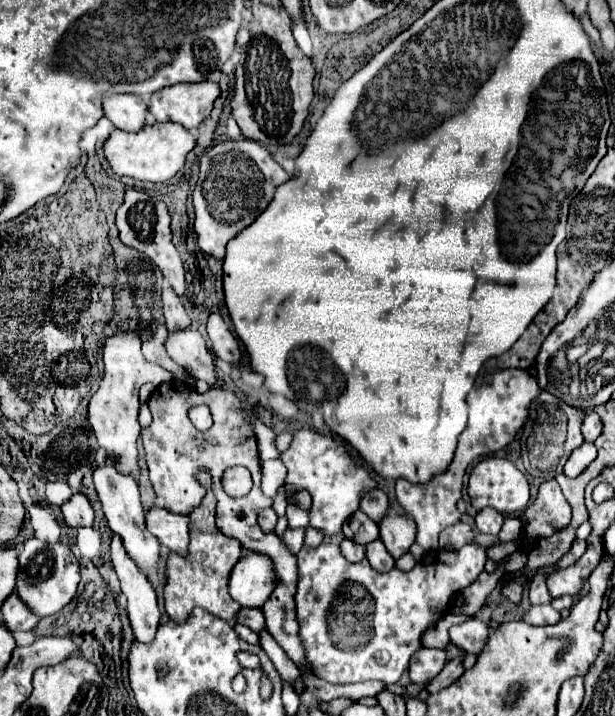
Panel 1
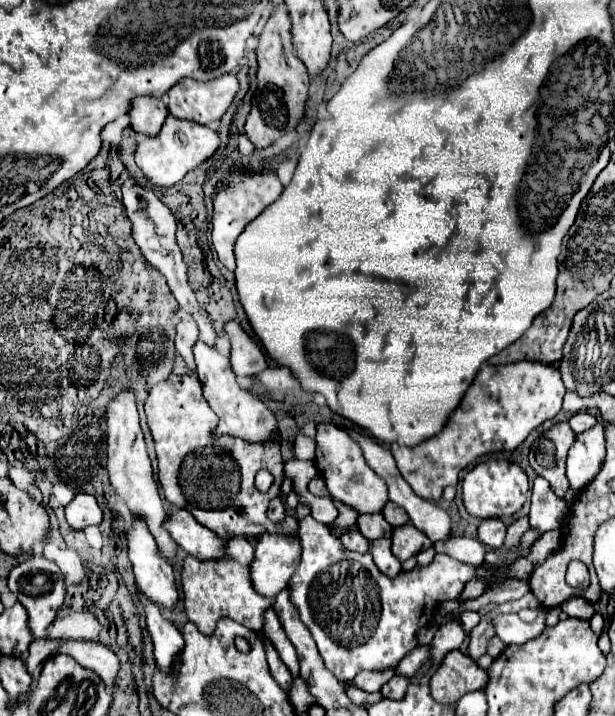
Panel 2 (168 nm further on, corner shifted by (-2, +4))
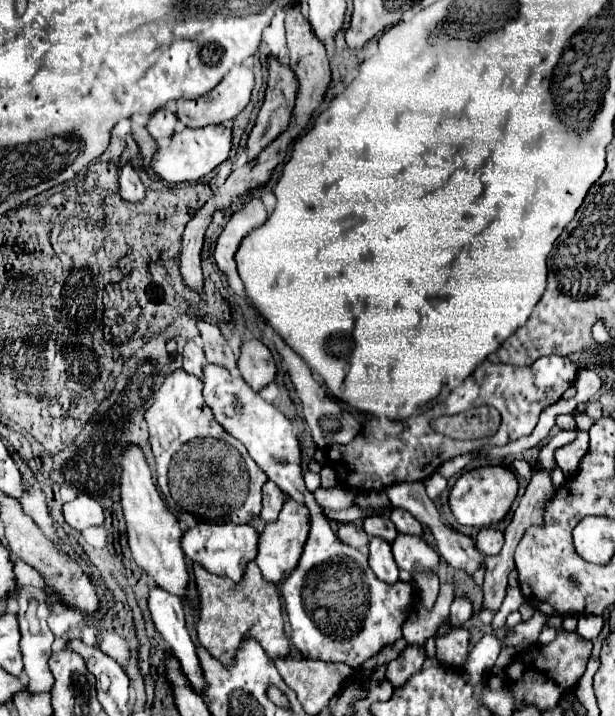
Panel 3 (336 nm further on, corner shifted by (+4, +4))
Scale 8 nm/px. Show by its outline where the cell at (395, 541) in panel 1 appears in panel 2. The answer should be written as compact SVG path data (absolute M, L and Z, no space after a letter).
M404 524L394 528L392 534L392 552L400 562L406 562L408 558L416 556L418 552L426 550L432 546L432 540L420 532L418 528L414 528L412 524Z

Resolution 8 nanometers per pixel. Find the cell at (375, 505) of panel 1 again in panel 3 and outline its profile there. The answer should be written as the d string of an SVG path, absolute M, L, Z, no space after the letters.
M392 508L390 520L394 522L394 526L400 534L418 534L418 536L422 536L422 524L418 520L414 520L414 516L408 510Z

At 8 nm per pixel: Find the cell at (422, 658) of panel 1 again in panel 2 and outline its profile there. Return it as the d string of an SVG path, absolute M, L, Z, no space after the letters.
M448 622L448 624L442 624L434 636L434 640L430 642L432 646L432 660L440 662L444 660L446 652L450 650L456 650L462 646L466 638L466 632L462 628L462 622Z

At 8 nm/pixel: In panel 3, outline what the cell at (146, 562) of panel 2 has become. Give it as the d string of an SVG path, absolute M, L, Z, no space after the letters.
M152 586L148 590L148 608L150 608L156 630L164 636L174 656L180 660L182 672L192 682L194 690L202 692L204 690L202 668L198 664L196 646L186 630L182 600L166 590L158 590L158 586Z

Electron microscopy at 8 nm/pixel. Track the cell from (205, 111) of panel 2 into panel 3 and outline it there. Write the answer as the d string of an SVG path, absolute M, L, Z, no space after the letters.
M236 66L222 78L222 82L214 90L210 90L210 94L204 94L202 98L196 98L196 100L184 100L184 98L178 100L176 102L176 106L178 106L176 116L188 128L202 128L202 126L208 126L208 124L222 124L226 120L232 120L236 114L240 114L244 110L244 106L250 100L252 86L254 86L252 70L246 68L246 66Z

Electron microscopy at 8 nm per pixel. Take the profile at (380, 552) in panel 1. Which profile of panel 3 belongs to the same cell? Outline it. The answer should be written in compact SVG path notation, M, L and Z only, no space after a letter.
M382 538L370 540L370 560L368 560L368 564L382 582L394 584L398 580L398 566L392 558L390 544L386 540L382 540Z

